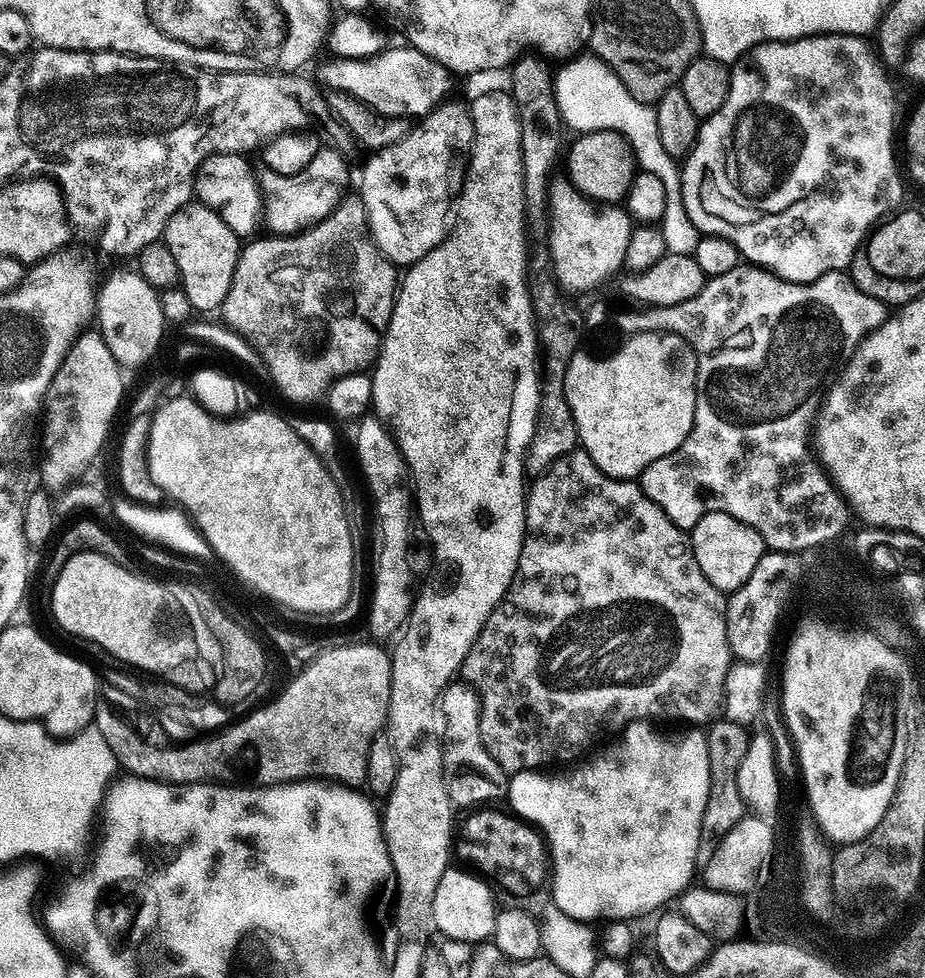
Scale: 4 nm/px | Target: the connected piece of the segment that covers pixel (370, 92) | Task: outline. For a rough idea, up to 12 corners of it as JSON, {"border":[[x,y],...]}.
{"border":[[387,47],[388,72],[345,91],[383,117],[422,116],[454,78],[412,48]]}

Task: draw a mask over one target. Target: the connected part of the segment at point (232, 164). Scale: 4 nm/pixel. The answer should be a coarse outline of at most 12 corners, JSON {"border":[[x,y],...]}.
{"border":[[219,152],[199,164],[195,199],[241,238],[262,207],[253,165]]}

